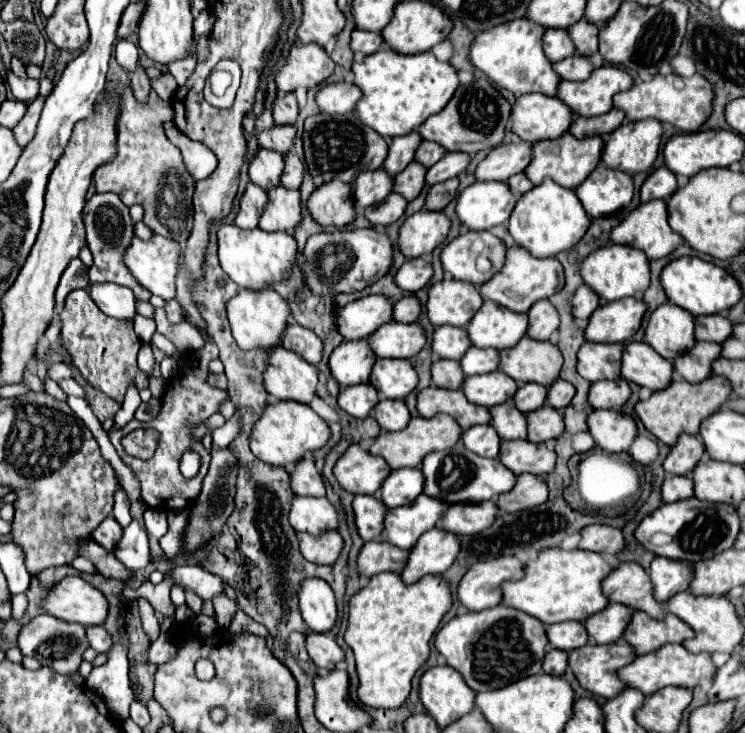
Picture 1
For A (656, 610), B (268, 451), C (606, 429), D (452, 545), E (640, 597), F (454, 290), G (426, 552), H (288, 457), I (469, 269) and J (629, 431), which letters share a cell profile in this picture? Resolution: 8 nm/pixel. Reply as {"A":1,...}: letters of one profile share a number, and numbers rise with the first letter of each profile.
{"A":1,"B":2,"C":3,"D":4,"E":1,"F":5,"G":4,"H":2,"I":6,"J":3}

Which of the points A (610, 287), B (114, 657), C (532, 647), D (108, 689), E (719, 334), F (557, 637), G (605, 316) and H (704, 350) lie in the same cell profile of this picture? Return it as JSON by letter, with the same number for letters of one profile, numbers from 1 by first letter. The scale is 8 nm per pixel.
{"A":1,"B":2,"C":3,"D":2,"E":4,"F":5,"G":6,"H":7}

